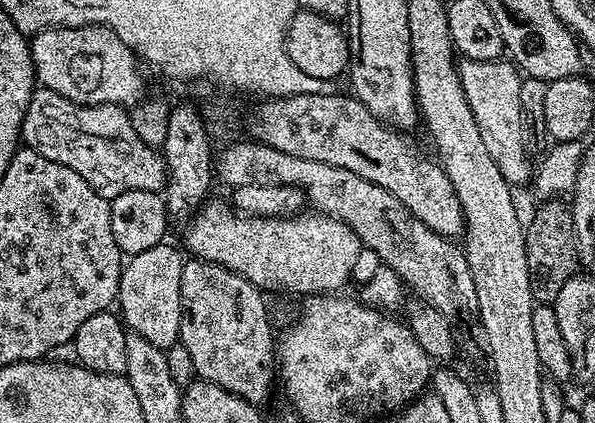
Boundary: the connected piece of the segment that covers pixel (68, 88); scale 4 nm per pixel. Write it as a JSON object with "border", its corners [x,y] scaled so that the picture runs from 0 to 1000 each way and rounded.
{"border":[[[156,54],[150,66],[79,66],[52,87],[62,201],[91,213],[91,222],[104,222],[104,232],[126,246],[227,251],[237,243],[235,225],[242,217],[237,144],[192,71],[173,54]]]}

